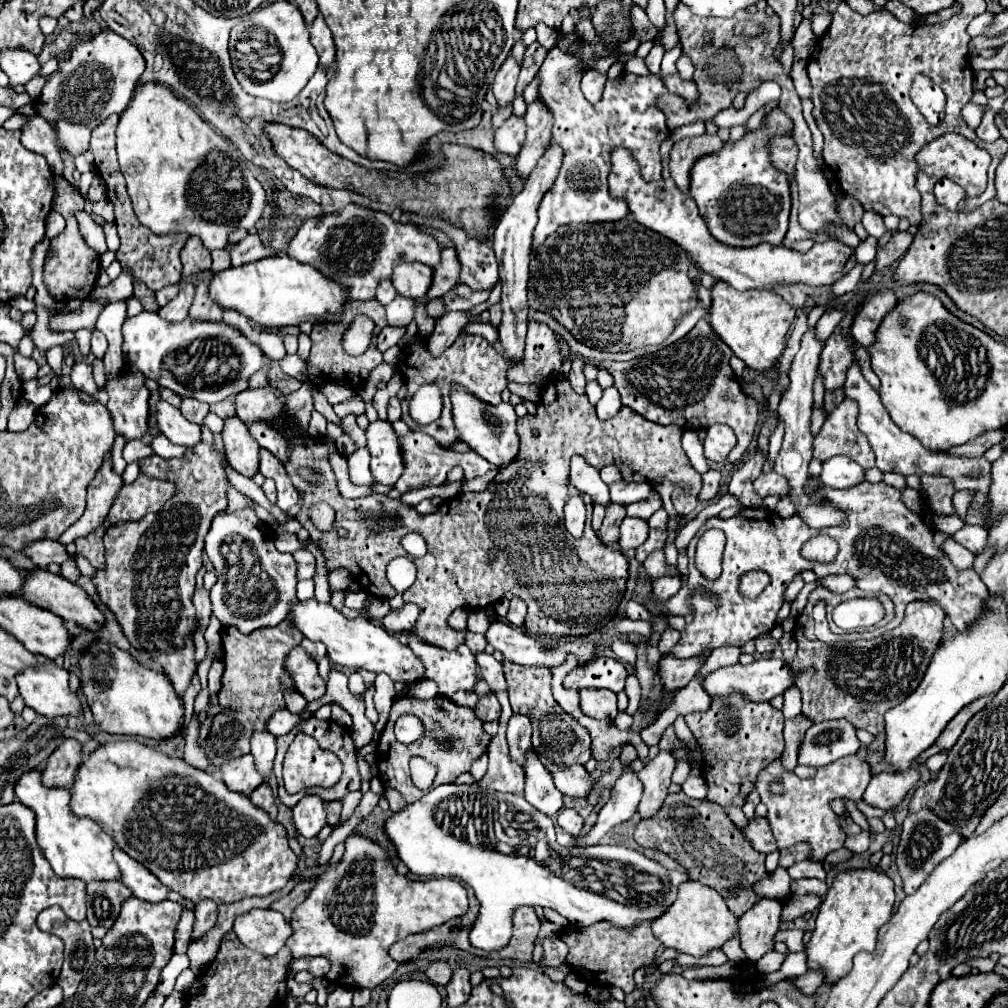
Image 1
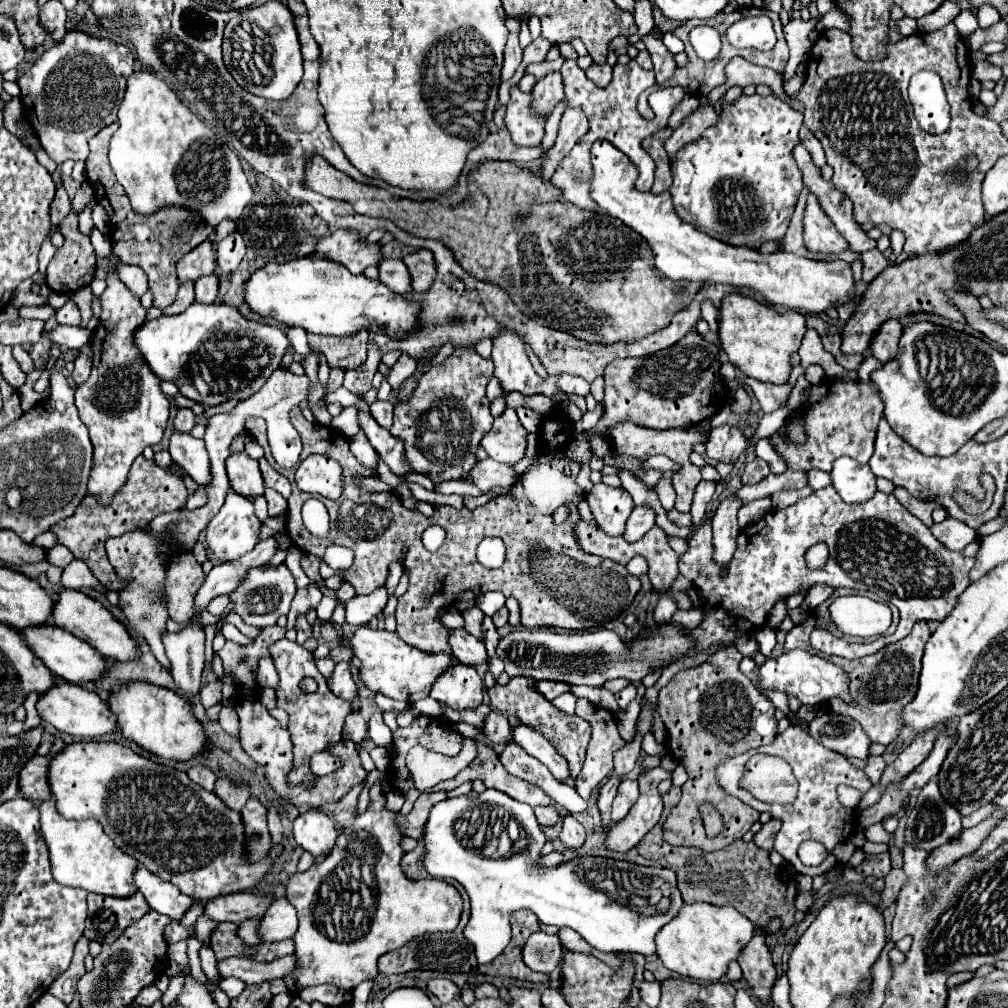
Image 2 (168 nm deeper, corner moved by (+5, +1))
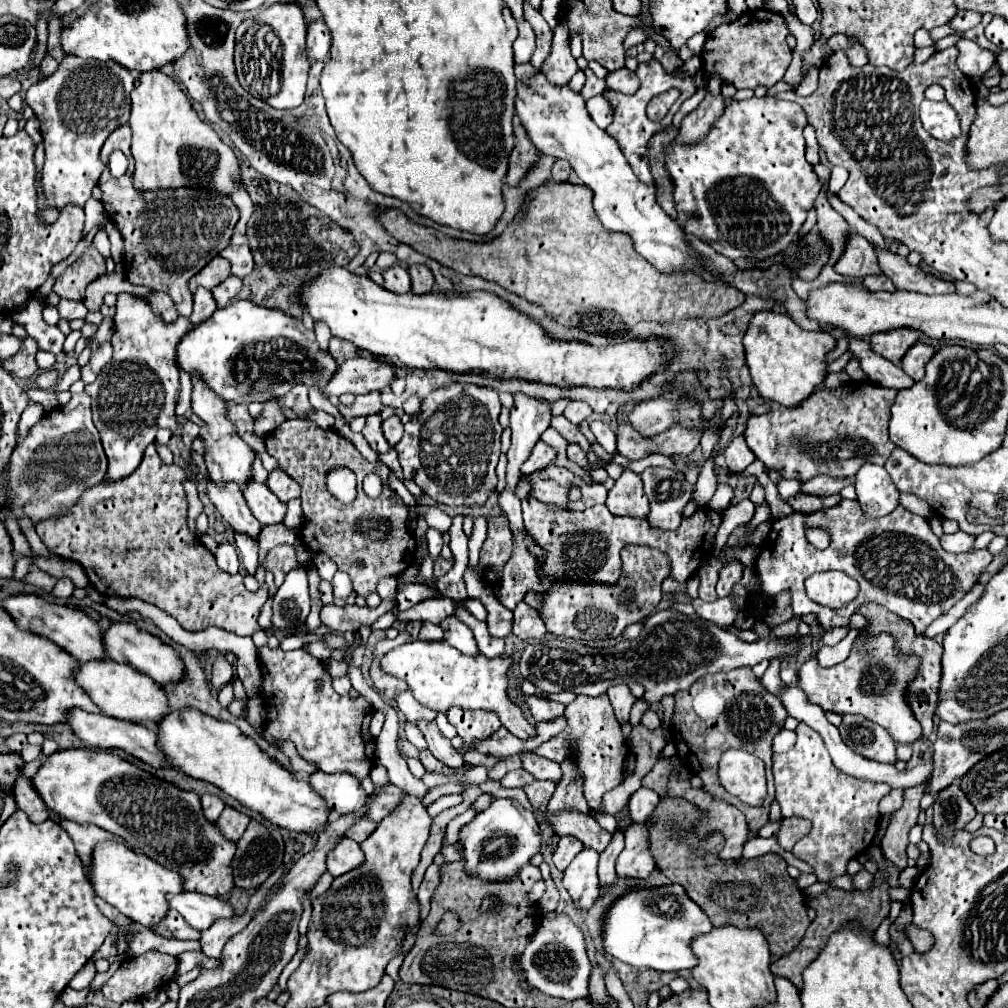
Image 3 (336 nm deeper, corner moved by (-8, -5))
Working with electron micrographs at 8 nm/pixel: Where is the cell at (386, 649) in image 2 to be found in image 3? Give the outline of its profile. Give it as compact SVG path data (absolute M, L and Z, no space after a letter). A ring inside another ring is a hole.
M414 640L390 650L380 660L380 666L386 674L404 680L416 702L428 706L434 712L446 712L450 706L464 706L468 710L474 708L494 710L504 728L508 728L520 740L530 740L536 736L536 728L526 722L522 710L516 704L512 704L506 696L506 670L510 662L512 660L506 656L498 656L492 660L486 658L484 654L466 656L444 640L442 642Z

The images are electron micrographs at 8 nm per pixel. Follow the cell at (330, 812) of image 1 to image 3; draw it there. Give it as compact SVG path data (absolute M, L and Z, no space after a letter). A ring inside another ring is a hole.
M388 786L388 790L384 790L384 794L370 794L368 802L366 802L366 818L372 822L380 822L404 796L404 792L396 786Z

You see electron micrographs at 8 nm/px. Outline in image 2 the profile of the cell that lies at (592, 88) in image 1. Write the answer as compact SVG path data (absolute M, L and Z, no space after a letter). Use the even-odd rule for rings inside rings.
M591 64L587 70L585 70L587 78L593 80L595 84L599 84L601 88L607 86L613 78L613 68L609 64Z

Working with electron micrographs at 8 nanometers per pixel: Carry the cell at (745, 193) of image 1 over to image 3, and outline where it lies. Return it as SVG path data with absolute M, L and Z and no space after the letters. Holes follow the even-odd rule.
M754 96L742 102L734 100L730 106L726 106L726 112L712 126L708 138L696 146L672 142L666 148L666 166L674 182L674 202L678 222L684 226L684 232L694 234L730 260L768 260L784 252L792 244L820 192L814 166L804 156L806 144L802 130L806 124L808 116L804 116L804 110L796 102Z

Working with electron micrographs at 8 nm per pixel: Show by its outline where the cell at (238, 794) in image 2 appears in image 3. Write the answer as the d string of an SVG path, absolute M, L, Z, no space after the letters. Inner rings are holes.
M226 806L218 818L218 826L222 828L224 836L230 840L240 840L240 834L244 834L250 818L242 812L238 812L232 806Z

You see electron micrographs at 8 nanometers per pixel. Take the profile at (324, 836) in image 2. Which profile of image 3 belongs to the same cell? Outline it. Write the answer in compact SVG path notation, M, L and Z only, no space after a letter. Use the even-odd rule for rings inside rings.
M340 838L340 844L336 844L328 852L328 872L336 878L346 874L348 870L356 868L364 860L364 854L352 838Z

